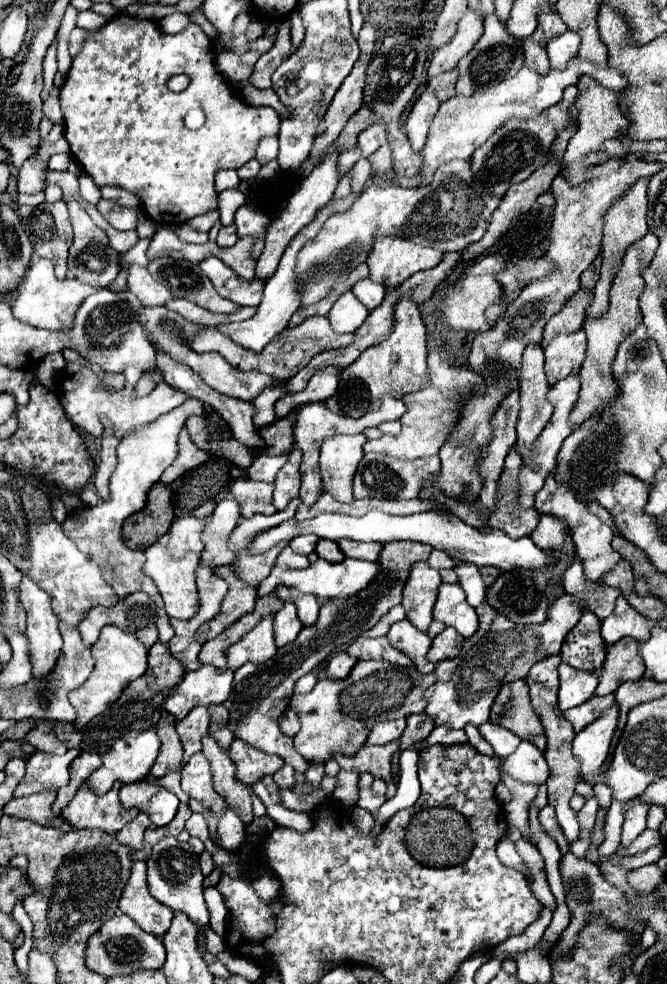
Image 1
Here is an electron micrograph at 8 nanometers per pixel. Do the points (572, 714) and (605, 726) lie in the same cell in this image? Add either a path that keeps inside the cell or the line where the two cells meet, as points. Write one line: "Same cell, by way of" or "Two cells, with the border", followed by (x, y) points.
Two cells, with the border (576, 733), (580, 732), (586, 725), (597, 720), (598, 717), (601, 717), (602, 713), (616, 701)

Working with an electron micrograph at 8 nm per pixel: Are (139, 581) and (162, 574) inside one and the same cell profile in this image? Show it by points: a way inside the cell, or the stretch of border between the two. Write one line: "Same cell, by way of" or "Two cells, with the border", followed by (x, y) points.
Two cells, with the border (144, 551), (146, 562), (143, 566), (143, 572), (155, 581), (170, 619)

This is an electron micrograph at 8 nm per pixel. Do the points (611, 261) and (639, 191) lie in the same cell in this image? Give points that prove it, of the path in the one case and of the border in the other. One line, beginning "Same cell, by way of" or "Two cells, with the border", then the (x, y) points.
Same cell, by way of (617, 224)

